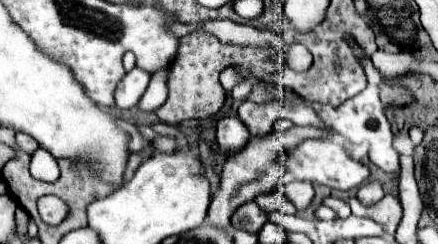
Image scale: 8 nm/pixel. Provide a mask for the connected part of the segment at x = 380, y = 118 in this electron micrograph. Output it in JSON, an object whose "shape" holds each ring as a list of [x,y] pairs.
{"shape":[[[351,41],[351,51],[353,55],[359,59],[359,63],[363,65],[365,73],[367,73],[367,89],[351,99],[347,99],[341,107],[329,107],[329,105],[319,105],[319,103],[311,103],[311,107],[323,117],[323,121],[337,133],[341,133],[343,137],[347,137],[351,143],[363,143],[367,141],[369,143],[369,159],[371,163],[375,163],[379,169],[383,169],[385,173],[399,173],[401,165],[399,165],[399,155],[393,147],[393,133],[391,133],[391,125],[383,113],[383,107],[381,107],[381,101],[379,101],[379,83],[383,81],[383,77],[379,75],[379,71],[373,67],[371,59],[365,57],[363,49]]]}

